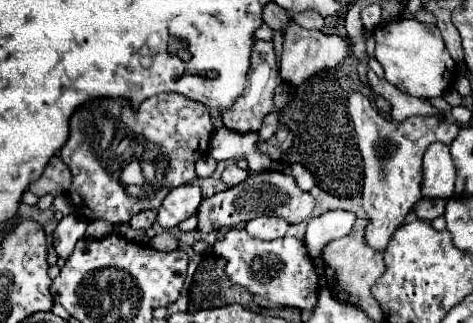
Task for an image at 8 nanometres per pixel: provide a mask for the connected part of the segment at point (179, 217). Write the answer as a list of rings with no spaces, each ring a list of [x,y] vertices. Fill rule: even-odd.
[[[182,185],[176,187],[166,195],[158,209],[158,223],[164,229],[172,229],[180,225],[184,219],[194,215],[198,211],[198,205],[202,201],[200,187],[198,185]]]

